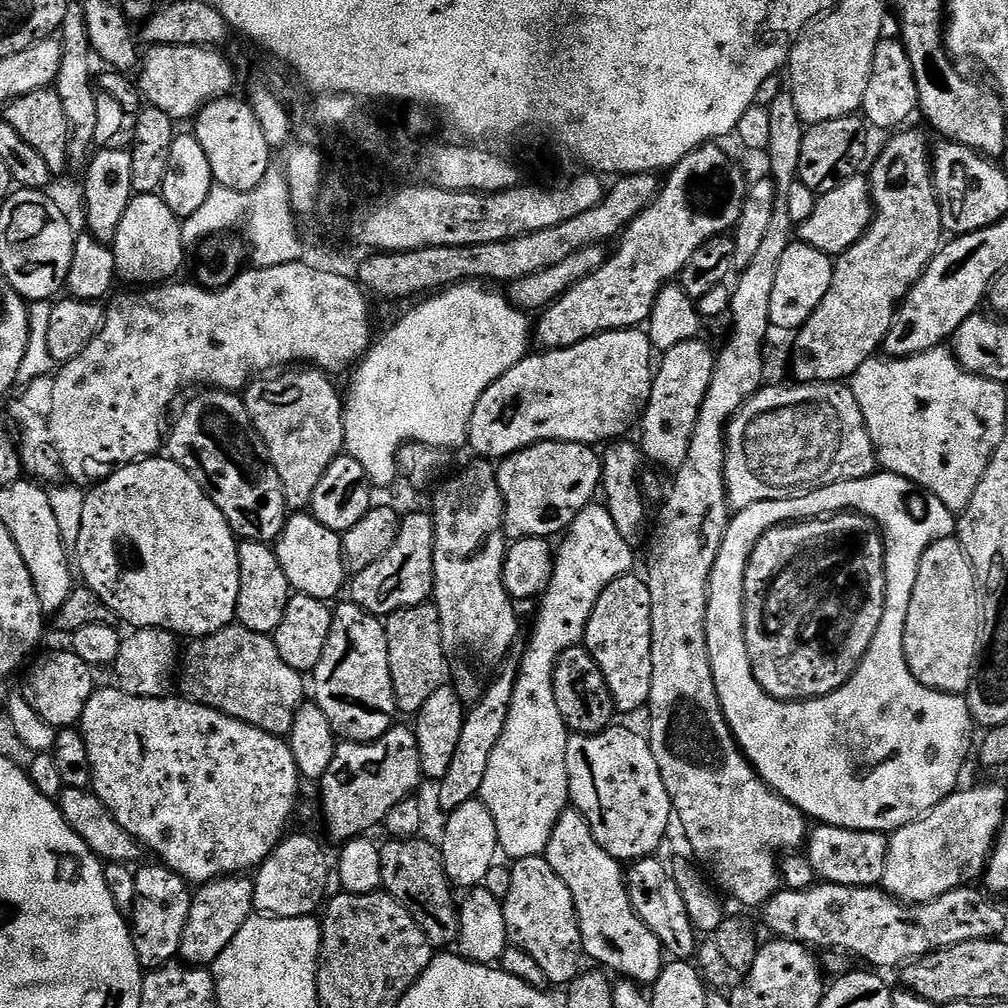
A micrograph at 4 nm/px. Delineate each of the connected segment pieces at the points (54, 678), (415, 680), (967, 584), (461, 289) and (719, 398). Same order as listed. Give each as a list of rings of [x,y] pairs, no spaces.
[[[70,650],[52,652],[49,656],[42,657],[36,665],[34,664],[27,669],[28,677],[25,678],[24,685],[22,685],[25,700],[30,704],[31,709],[38,714],[39,718],[42,718],[43,722],[48,723],[54,729],[79,725],[82,714],[86,710],[86,702],[90,702],[93,692],[98,687],[98,681],[92,677],[94,675],[92,665],[82,662],[82,658],[78,658],[78,654],[74,654]]]
[[[427,602],[389,614],[385,628],[397,711],[414,716],[445,683],[446,641],[441,634],[441,616],[436,606]]]
[[[959,539],[936,540],[918,562],[918,582],[914,582],[914,594],[910,594],[904,635],[906,662],[910,666],[910,674],[914,674],[922,686],[939,692],[967,693],[978,667],[982,597],[978,590],[972,588],[972,572],[968,572],[968,564],[964,564],[967,559]]]
[[[457,282],[443,290],[437,291],[435,294],[429,295],[427,298],[421,299],[417,308],[412,308],[380,341],[373,343],[367,349],[366,355],[359,361],[358,367],[355,369],[356,377],[352,380],[352,385],[348,388],[348,396],[344,400],[344,446],[347,455],[353,456],[358,462],[362,462],[362,466],[366,470],[369,481],[377,489],[384,488],[387,484],[392,484],[398,480],[396,468],[396,452],[397,449],[403,447],[404,444],[410,442],[428,444],[432,448],[439,450],[447,450],[446,448],[456,448],[462,445],[468,438],[468,423],[471,421],[471,414],[478,404],[479,398],[488,387],[498,379],[502,378],[508,370],[516,363],[529,355],[528,340],[530,344],[530,320],[525,313],[521,312],[507,295],[496,292],[487,292],[485,285],[480,282]]]
[[[780,91],[767,106],[770,114],[770,142],[766,149],[768,164],[772,167],[770,179],[776,185],[777,199],[772,210],[770,226],[766,229],[762,243],[754,258],[739,273],[740,281],[730,292],[730,317],[732,316],[732,333],[724,344],[724,349],[716,352],[716,365],[710,382],[710,390],[704,399],[708,404],[736,404],[743,406],[744,401],[759,392],[764,380],[764,339],[770,333],[770,290],[774,290],[774,274],[778,274],[778,262],[786,254],[788,245],[794,240],[794,225],[786,210],[783,197],[790,186],[797,183],[802,154],[802,138],[806,126],[800,120],[798,106],[794,106],[791,91]]]

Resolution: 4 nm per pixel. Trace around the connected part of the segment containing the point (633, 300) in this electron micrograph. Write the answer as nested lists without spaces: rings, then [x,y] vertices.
[[[716,142],[702,144],[682,157],[667,173],[668,181],[659,185],[652,202],[619,233],[620,245],[610,252],[604,265],[594,270],[594,274],[582,278],[569,292],[564,292],[539,313],[540,321],[534,324],[534,340],[541,344],[541,349],[568,348],[603,332],[622,331],[643,325],[652,315],[652,307],[661,288],[679,277],[682,266],[686,266],[694,250],[710,242],[710,238],[723,236],[735,229],[742,214],[746,183],[743,170],[732,164],[731,158],[720,146]]]

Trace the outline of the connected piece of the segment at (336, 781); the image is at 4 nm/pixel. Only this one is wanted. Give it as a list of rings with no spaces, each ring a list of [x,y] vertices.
[[[393,726],[382,738],[370,742],[337,743],[334,758],[330,758],[330,766],[318,781],[318,788],[328,832],[339,842],[363,837],[371,833],[375,824],[383,825],[390,810],[394,810],[398,802],[409,799],[422,781],[415,731],[411,727],[400,727]]]

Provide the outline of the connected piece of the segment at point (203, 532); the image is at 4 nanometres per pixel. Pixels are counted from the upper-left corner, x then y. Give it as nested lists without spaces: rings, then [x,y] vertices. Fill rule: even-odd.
[[[157,454],[149,456],[146,460],[135,460],[133,464],[121,464],[109,472],[112,473],[97,488],[89,487],[87,489],[82,506],[82,531],[78,538],[78,554],[74,560],[78,565],[79,575],[80,572],[84,575],[83,583],[90,590],[94,590],[94,594],[98,594],[98,598],[102,598],[102,602],[106,602],[106,606],[110,606],[110,610],[114,610],[117,621],[124,623],[125,620],[132,628],[161,628],[167,632],[176,633],[180,638],[185,638],[184,636],[203,638],[213,636],[215,632],[220,632],[223,628],[233,627],[236,620],[238,586],[240,585],[238,537],[226,522],[222,510],[218,510],[218,506],[214,506],[214,502],[204,493],[202,486],[198,486],[198,482],[194,482],[194,478],[190,478],[190,474],[186,474],[186,470],[182,470],[182,466],[178,466],[171,458],[165,458],[163,455]],[[124,544],[129,544],[136,551],[136,564],[128,565],[124,561],[124,556],[120,553]]]

